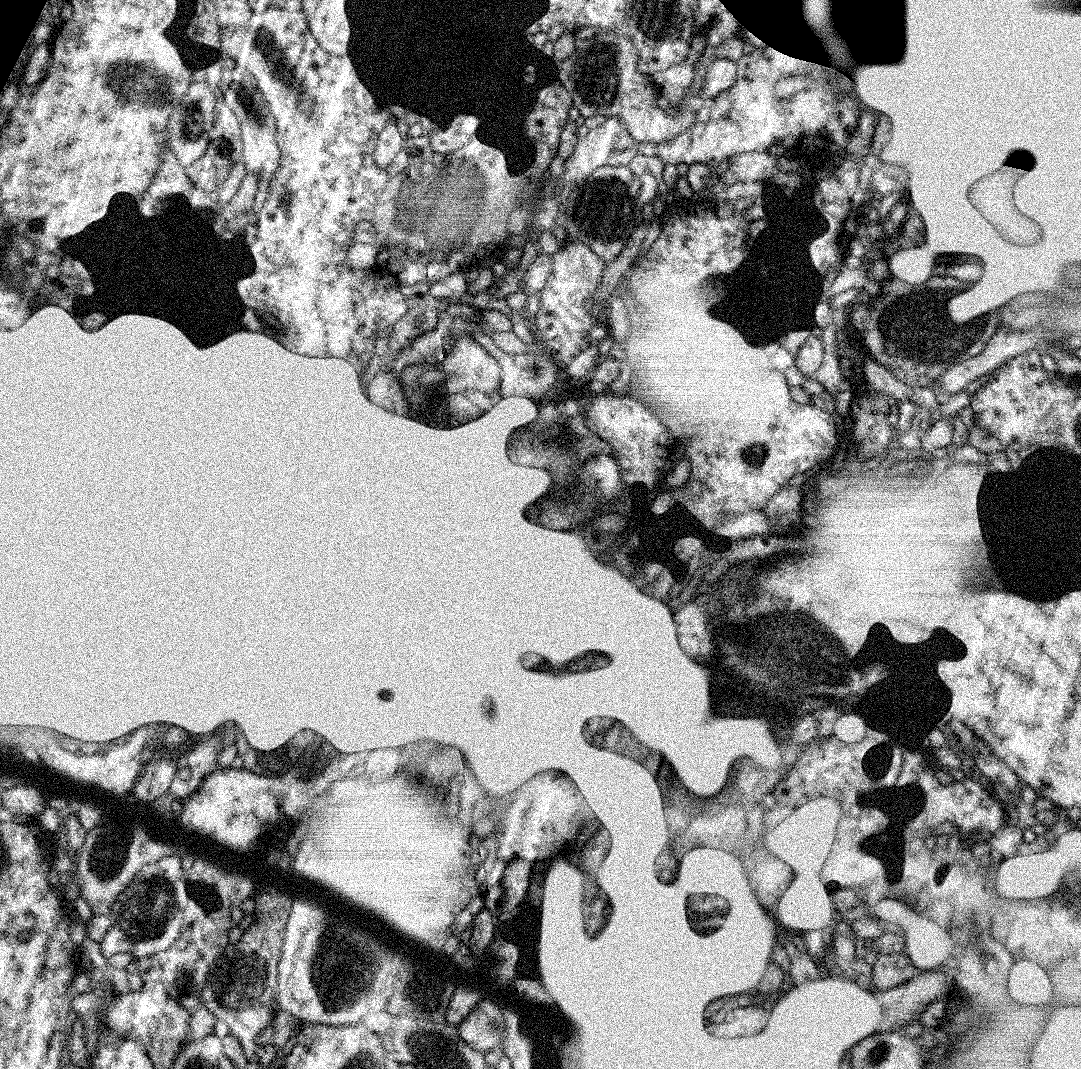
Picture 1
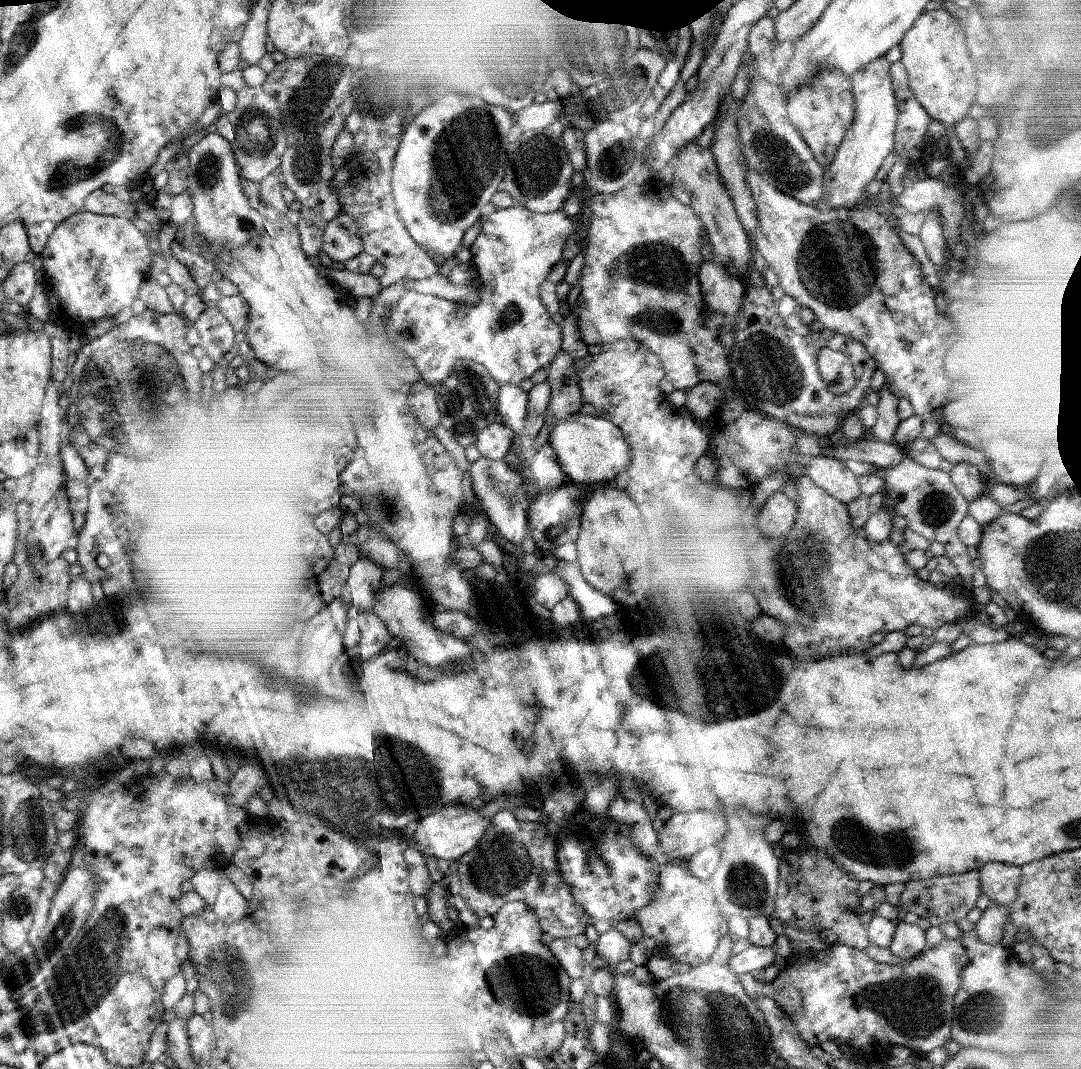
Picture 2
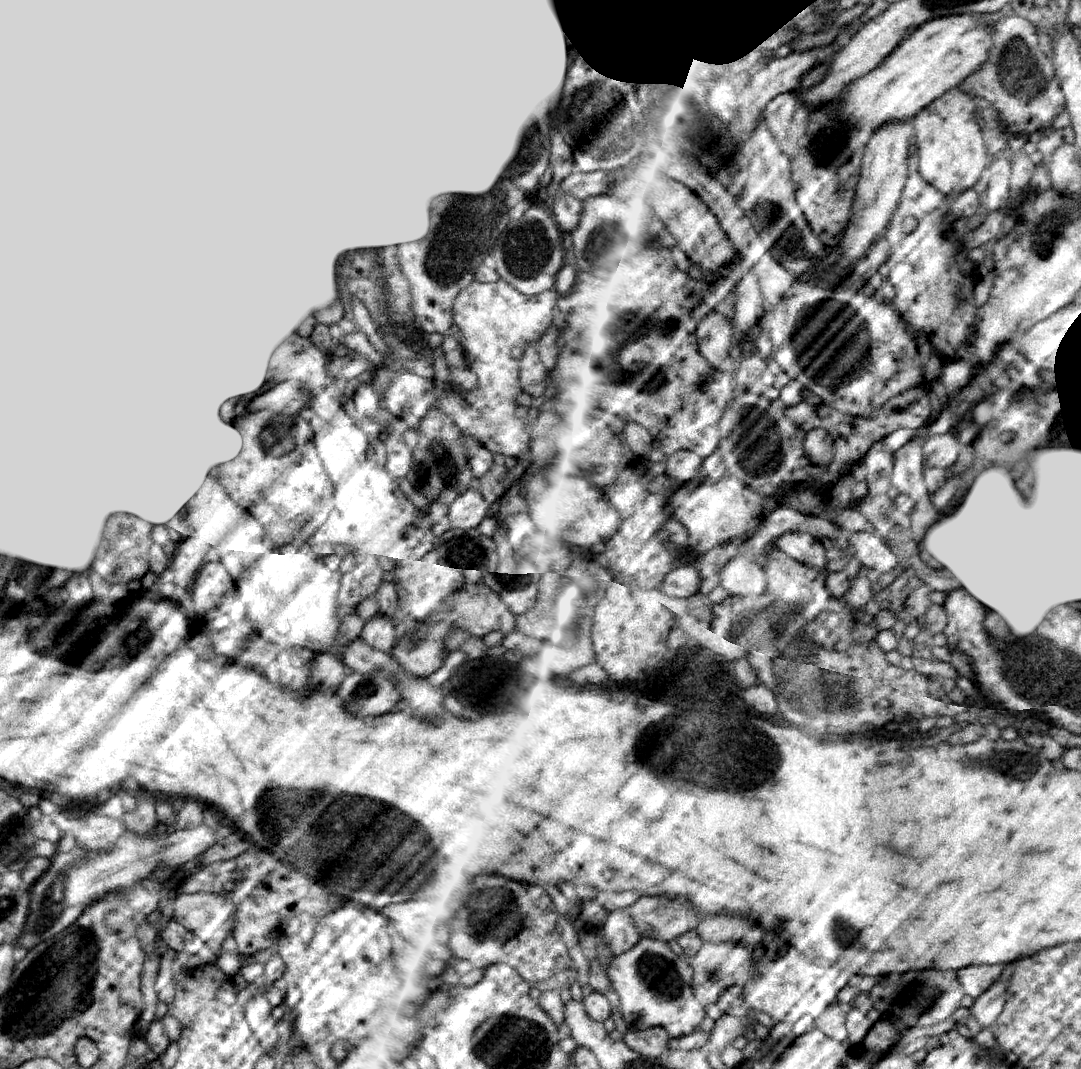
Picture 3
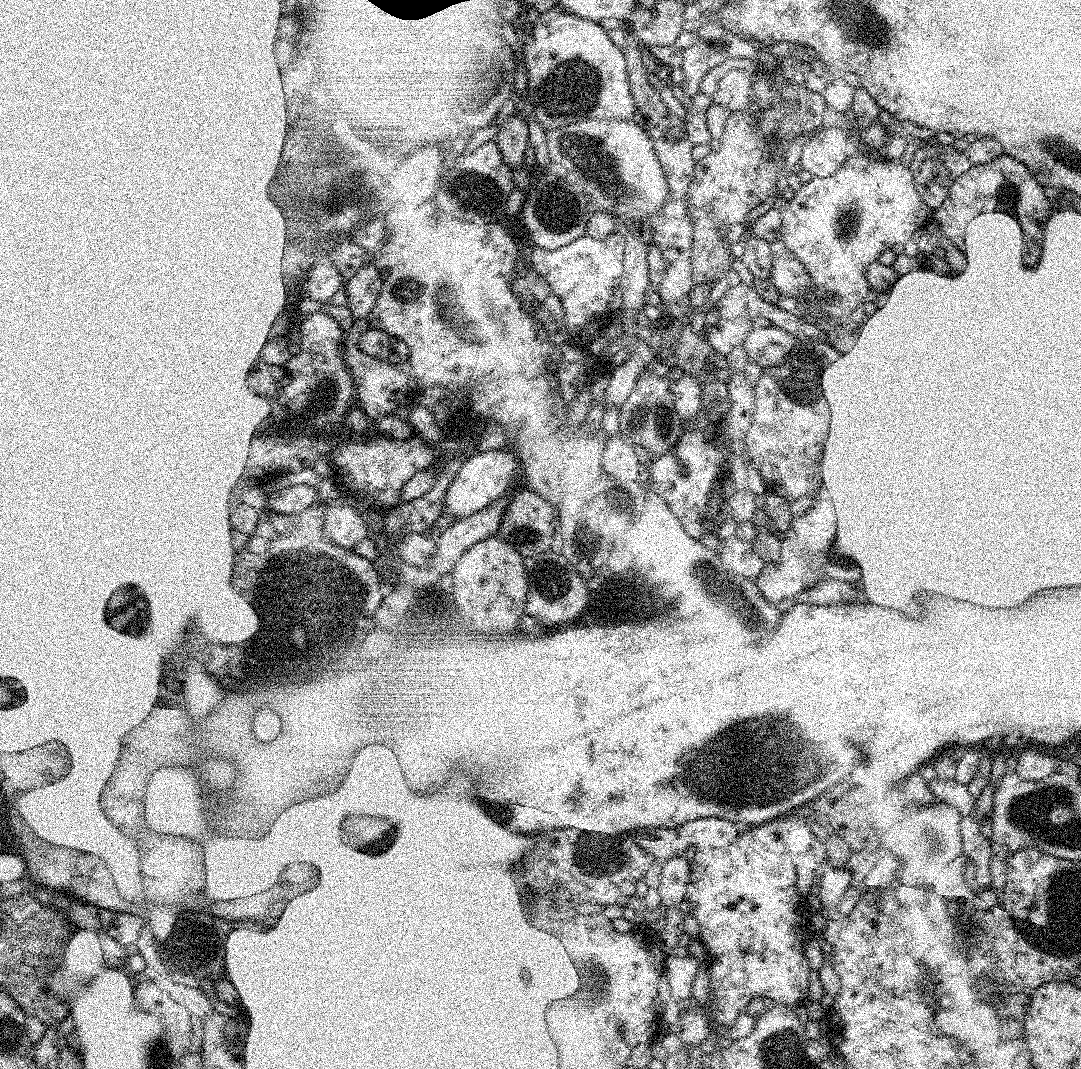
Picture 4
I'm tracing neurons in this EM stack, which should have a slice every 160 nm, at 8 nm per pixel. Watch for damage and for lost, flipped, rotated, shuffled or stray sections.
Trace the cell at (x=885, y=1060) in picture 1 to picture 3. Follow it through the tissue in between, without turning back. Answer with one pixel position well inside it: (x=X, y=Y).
(x=940, y=452)

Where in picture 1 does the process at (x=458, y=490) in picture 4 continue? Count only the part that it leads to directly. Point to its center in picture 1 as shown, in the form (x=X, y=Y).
(x=536, y=827)

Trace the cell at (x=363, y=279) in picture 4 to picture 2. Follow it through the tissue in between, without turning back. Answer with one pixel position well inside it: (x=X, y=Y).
(x=724, y=293)

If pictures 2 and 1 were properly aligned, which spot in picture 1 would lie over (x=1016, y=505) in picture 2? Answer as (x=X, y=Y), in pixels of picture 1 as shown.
(x=978, y=937)

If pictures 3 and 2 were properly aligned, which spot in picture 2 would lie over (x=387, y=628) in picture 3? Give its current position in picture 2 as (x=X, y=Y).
(x=383, y=555)

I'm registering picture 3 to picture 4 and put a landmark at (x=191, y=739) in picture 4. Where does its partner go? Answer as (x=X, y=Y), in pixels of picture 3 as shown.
(x=901, y=793)

